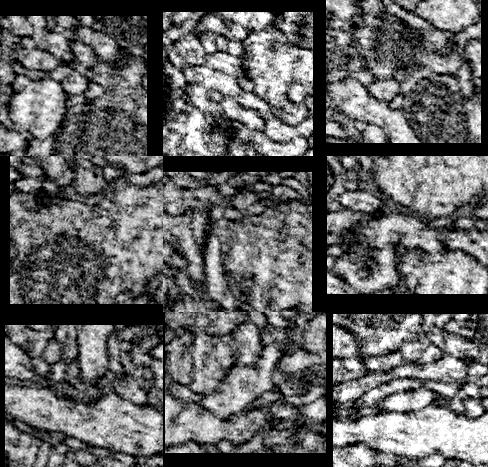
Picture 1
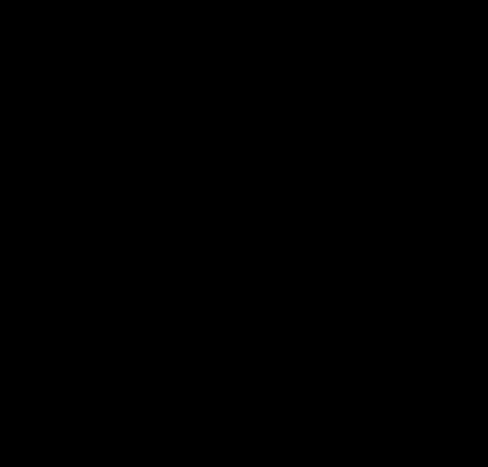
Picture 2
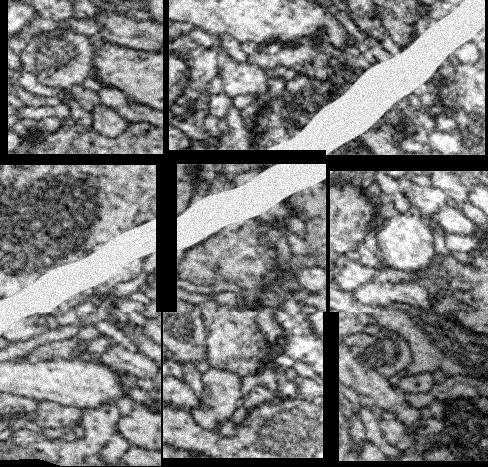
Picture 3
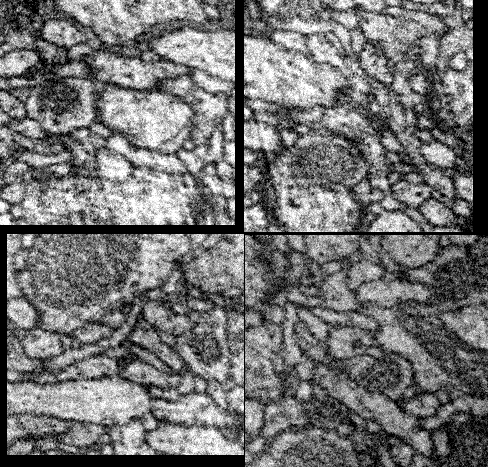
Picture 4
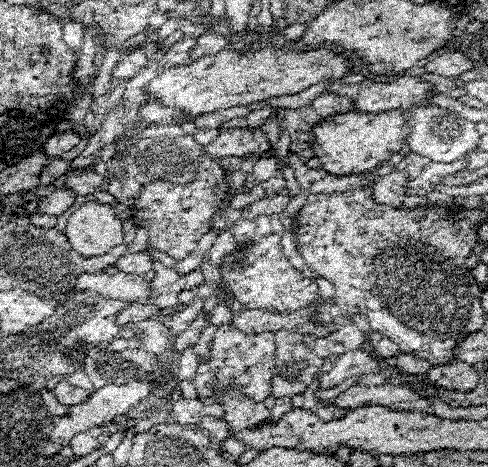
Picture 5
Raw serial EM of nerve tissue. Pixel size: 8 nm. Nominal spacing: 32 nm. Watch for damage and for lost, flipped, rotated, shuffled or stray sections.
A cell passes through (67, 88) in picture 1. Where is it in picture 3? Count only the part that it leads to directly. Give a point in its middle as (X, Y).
(450, 220)

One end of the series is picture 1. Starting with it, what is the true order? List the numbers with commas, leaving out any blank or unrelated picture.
1, 5, 4, 3

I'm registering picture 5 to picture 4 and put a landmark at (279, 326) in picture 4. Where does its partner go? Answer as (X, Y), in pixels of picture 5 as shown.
(217, 326)

